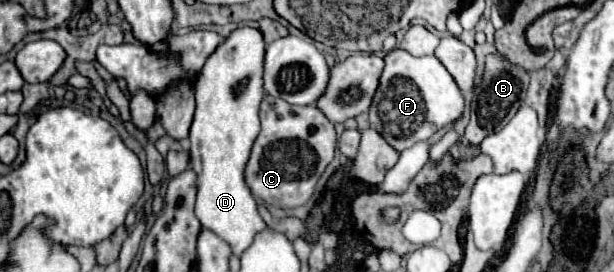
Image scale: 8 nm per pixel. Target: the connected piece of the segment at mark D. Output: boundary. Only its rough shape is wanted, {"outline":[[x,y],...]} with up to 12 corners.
{"outline":[[236,28],[196,78],[196,216],[236,256],[266,230],[244,182],[264,50]]}

